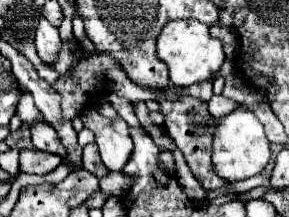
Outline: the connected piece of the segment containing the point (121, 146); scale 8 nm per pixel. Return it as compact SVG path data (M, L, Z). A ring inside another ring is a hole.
M86 109L80 115L84 127L94 131L96 145L100 149L102 163L110 171L122 171L128 155L132 153L132 139L128 135L128 123L124 119L102 117L96 109Z

